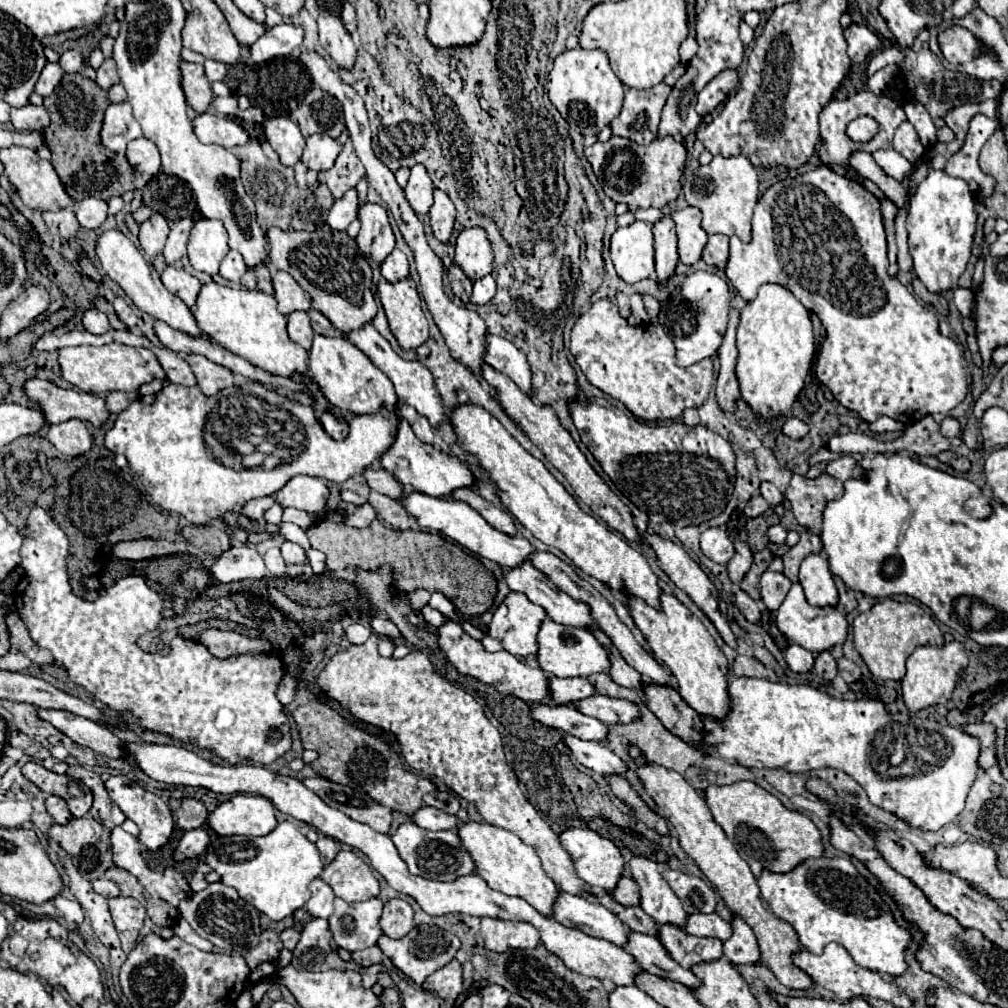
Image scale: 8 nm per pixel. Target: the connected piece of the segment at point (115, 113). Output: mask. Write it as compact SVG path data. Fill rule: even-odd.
M111 103L105 109L105 121L101 129L101 143L113 153L125 153L129 141L141 137L141 127L131 113L131 105Z

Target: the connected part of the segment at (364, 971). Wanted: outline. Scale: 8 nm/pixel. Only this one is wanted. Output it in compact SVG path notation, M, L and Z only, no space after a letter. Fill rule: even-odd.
M371 965L371 967L361 967L359 969L359 973L363 977L363 987L365 989L371 989L375 985L379 971L381 971L381 965Z

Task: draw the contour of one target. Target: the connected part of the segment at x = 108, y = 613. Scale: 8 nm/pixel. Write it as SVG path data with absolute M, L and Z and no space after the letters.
M35 507L35 511L31 511L29 519L27 519L27 531L25 535L27 541L23 543L21 547L21 565L25 569L25 579L21 579L17 591L15 591L15 603L17 603L17 613L19 617L23 619L25 627L29 629L31 633L31 639L39 645L39 647L47 647L53 657L55 657L55 663L57 665L63 665L67 671L69 671L69 677L73 679L73 683L77 685L83 685L87 691L91 691L97 699L101 699L107 707L111 709L117 709L117 711L131 711L133 717L139 719L139 723L145 727L145 729L151 729L151 731L159 731L159 733L169 733L173 735L175 739L183 741L183 743L195 743L197 747L201 749L211 749L217 753L217 757L225 759L227 763L245 763L245 761L253 761L253 763L259 763L259 765L269 765L273 763L277 757L285 755L289 749L291 749L291 733L289 733L289 721L287 721L287 715L283 713L283 705L277 701L275 697L275 691L277 691L277 683L281 681L283 677L283 663L279 659L279 655L257 655L257 657L229 657L229 659L215 659L199 641L189 641L189 651L183 651L183 661L179 661L179 655L181 651L169 651L169 653L155 653L155 655L149 655L149 653L143 653L139 647L137 647L137 639L147 633L147 631L153 631L159 621L161 621L161 597L141 579L141 577L125 577L125 579L119 579L117 583L113 583L111 587L103 589L99 593L99 599L89 603L89 601L83 601L79 597L75 597L71 593L71 587L69 587L69 579L67 579L67 571L65 571L65 563L67 563L67 547L69 547L69 539L67 535L59 529L59 525L49 517L47 511L43 511L41 507Z

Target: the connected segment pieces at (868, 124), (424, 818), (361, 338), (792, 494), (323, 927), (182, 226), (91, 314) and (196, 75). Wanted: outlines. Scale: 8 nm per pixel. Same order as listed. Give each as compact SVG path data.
M857 117L849 123L847 127L847 135L853 141L869 141L875 133L877 133L877 121L871 117Z
M421 807L413 817L411 817L419 827L429 829L429 831L441 831L441 829L455 829L459 819L457 815L449 815L441 809L435 807Z
M365 325L363 329L359 331L351 331L349 335L349 341L353 345L357 345L395 385L395 391L397 391L397 397L405 403L405 405L411 405L415 407L421 415L425 415L431 423L431 427L439 427L443 421L445 421L445 407L443 407L443 401L439 397L439 389L435 389L435 381L433 381L433 375L431 371L419 363L419 361L405 361L401 359L389 345L389 341L385 337L379 335L379 331L373 327L373 325Z
M793 475L785 497L791 503L793 515L800 525L819 533L821 531L821 513L825 505L843 495L843 483L821 475L817 479L807 479L801 475Z
M311 919L305 925L301 941L293 949L291 965L301 971L327 971L327 969L345 971L351 967L347 961L339 957L327 919Z
M187 217L187 219L179 219L175 221L171 233L169 233L169 239L167 239L167 245L165 245L165 263L167 265L173 265L177 261L181 261L181 257L187 253L187 239L189 239L189 229L191 229L193 221Z
M89 309L89 311L83 313L83 327L89 333L95 333L95 335L103 335L103 333L107 333L111 329L107 315L101 313L99 309Z
M183 61L181 63L181 85L187 97L187 105L195 113L207 113L215 95L211 91L211 83L207 81L207 75L203 73L203 65Z

